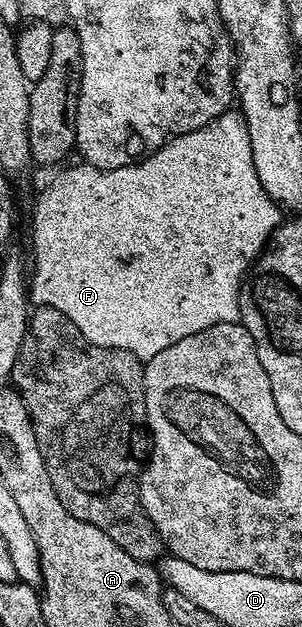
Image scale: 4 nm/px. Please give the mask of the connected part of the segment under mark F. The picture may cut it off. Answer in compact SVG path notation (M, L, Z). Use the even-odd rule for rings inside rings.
M240 112L224 113L195 131L180 133L166 141L156 153L150 153L134 165L97 169L88 163L80 164L70 169L62 168L62 173L38 195L37 206L33 209L33 249L37 252L33 267L31 263L31 301L34 306L55 307L55 311L63 311L63 315L67 315L67 319L71 319L71 323L75 323L91 343L108 349L131 351L131 355L142 359L159 355L159 351L171 347L171 343L207 331L207 327L215 327L215 323L242 320L243 310L239 307L239 299L243 296L241 280L244 277L246 280L251 266L268 246L277 226L282 224L283 216L277 202L269 198L261 186L253 162L251 135L247 135L247 123Z

